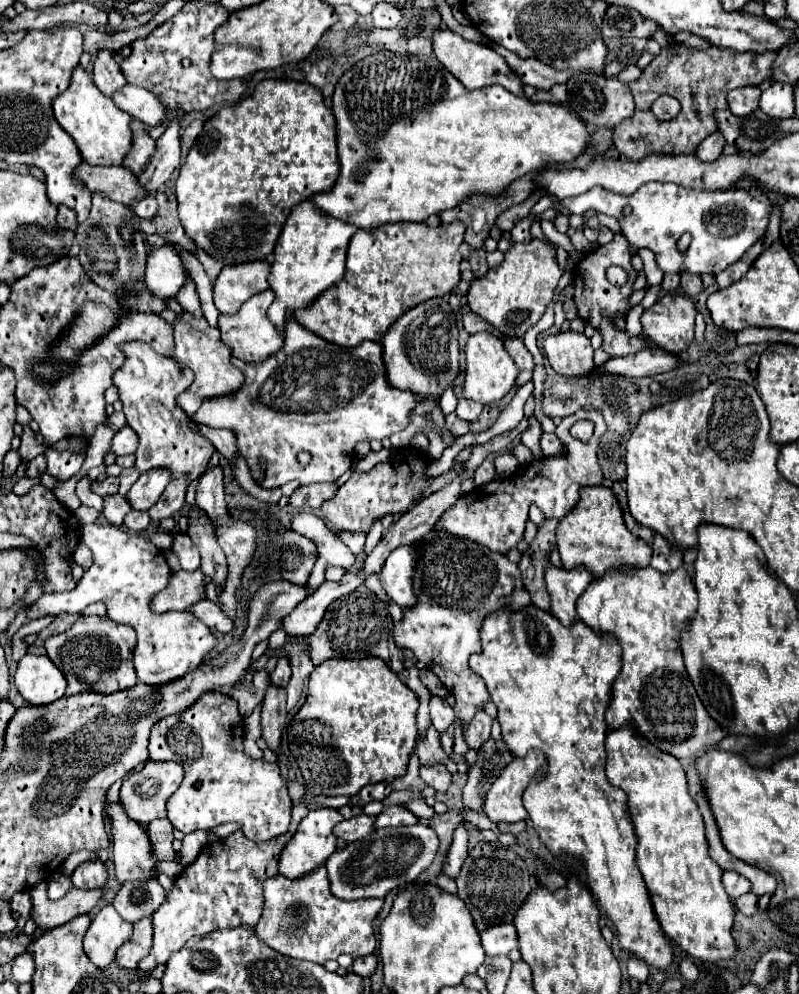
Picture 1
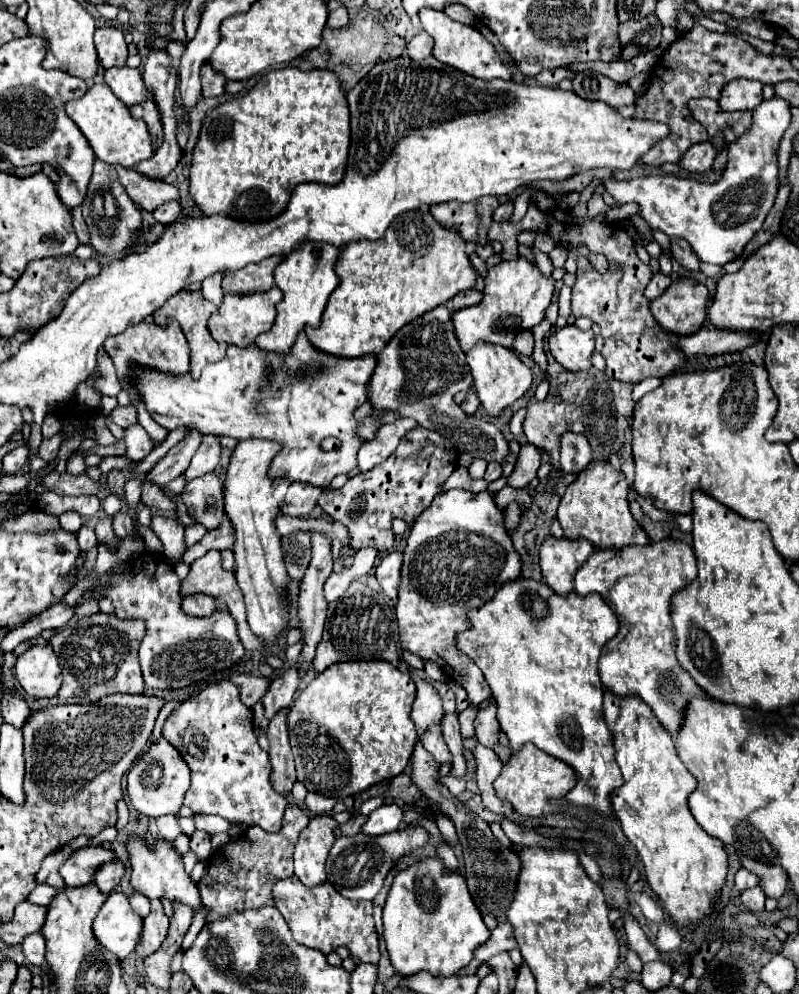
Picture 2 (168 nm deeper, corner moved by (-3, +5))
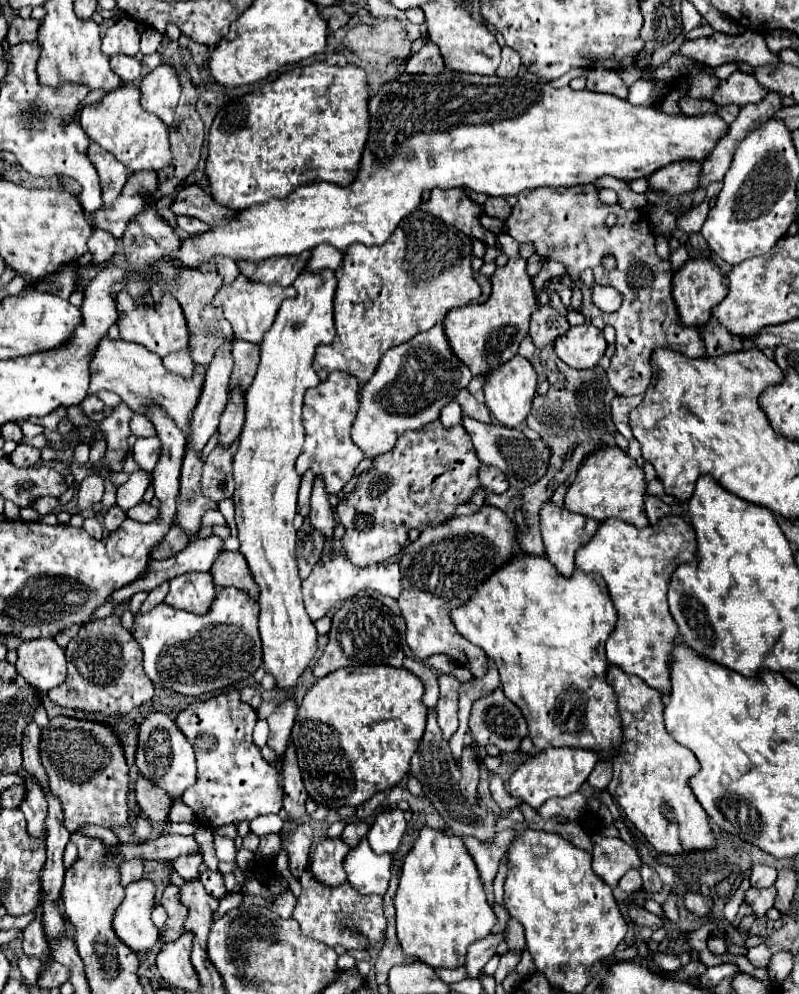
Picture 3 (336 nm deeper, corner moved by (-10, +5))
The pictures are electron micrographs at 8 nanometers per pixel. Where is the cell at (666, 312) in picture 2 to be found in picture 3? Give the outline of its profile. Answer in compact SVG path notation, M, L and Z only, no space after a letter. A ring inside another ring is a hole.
M707 258L687 260L673 276L673 298L679 310L681 322L685 322L685 326L705 326L713 306L717 306L725 296L727 296L727 286L723 284L723 274L719 266Z

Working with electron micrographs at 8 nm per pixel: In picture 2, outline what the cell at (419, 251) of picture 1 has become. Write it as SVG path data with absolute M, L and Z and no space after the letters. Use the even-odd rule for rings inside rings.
M422 210L400 214L376 242L348 242L336 262L336 274L340 284L328 298L320 326L306 328L306 336L318 350L346 358L378 354L400 326L446 304L476 282L460 232L454 226L442 226Z

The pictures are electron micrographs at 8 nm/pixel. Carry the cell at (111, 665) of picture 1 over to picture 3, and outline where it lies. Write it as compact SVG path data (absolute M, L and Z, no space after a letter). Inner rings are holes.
M111 614L85 624L65 650L69 662L67 680L49 690L49 698L71 710L101 712L107 716L127 716L153 698L153 682L143 670L143 650L131 632L121 626L121 616Z

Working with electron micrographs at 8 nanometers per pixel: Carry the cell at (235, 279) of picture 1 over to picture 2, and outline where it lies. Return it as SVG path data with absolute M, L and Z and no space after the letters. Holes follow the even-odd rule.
M268 256L262 262L248 264L240 270L226 270L222 280L222 292L228 294L254 294L266 292L274 286L274 268L282 262L280 256Z

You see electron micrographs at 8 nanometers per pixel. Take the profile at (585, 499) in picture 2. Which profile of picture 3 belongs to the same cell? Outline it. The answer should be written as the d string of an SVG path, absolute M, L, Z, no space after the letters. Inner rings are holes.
M603 446L589 454L579 466L577 478L567 490L565 508L575 514L595 518L597 522L603 522L609 516L617 516L635 526L649 526L649 520L643 510L645 496L647 480L643 468L633 458L629 458L627 452L623 452L619 446Z

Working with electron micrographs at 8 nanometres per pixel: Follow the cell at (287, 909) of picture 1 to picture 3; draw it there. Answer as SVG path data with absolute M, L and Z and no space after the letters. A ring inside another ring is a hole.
M303 872L301 876L303 894L297 898L297 906L293 912L293 918L301 924L301 930L305 936L315 938L327 946L345 946L367 950L373 942L381 940L385 934L385 916L383 916L383 898L379 894L363 896L357 890L349 886L349 882L329 888L321 882L313 880L309 872Z

